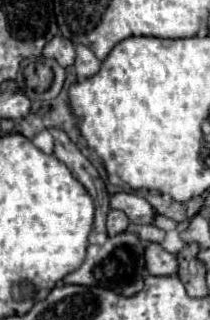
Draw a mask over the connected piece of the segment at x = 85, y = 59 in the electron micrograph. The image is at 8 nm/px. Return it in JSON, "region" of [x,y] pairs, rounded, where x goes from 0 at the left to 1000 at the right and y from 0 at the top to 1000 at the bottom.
{"region":[[[400,138],[362,144],[362,188],[352,188],[352,225],[381,244],[429,244],[438,231],[457,231],[457,219],[476,219],[476,188],[438,169],[429,150],[410,150]]]}

